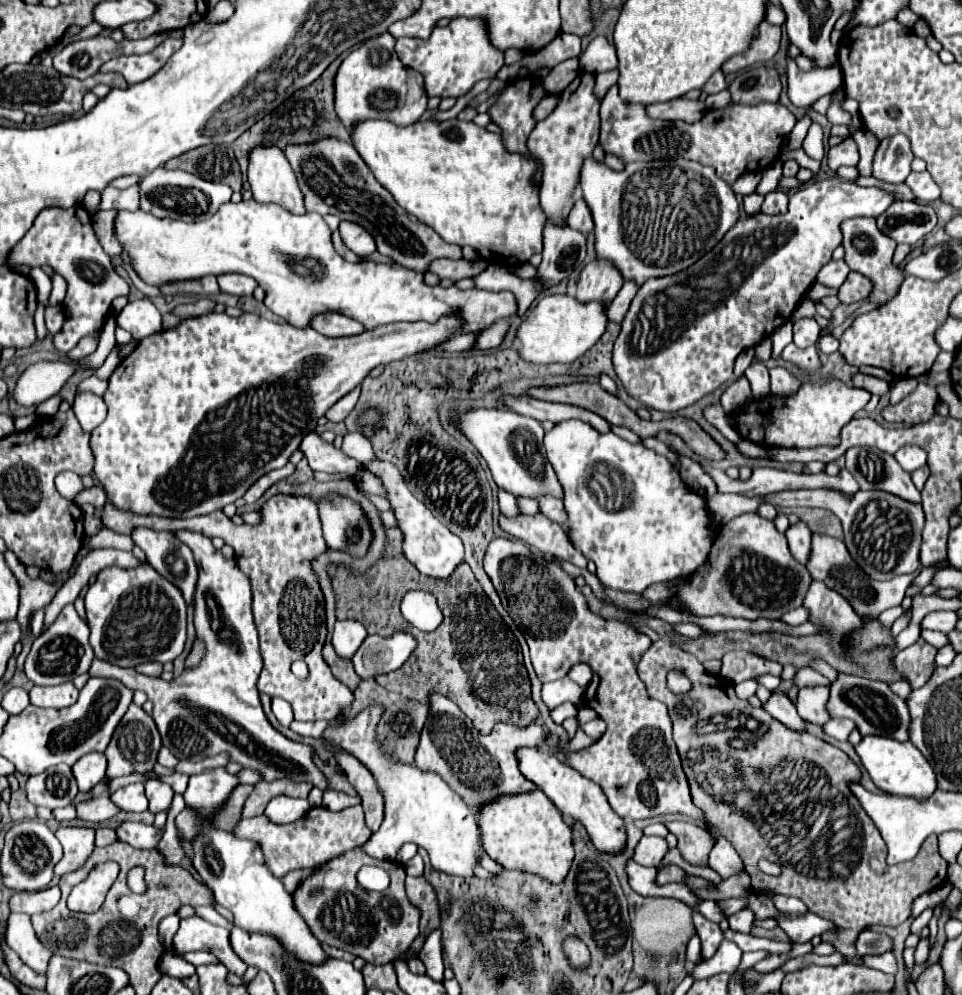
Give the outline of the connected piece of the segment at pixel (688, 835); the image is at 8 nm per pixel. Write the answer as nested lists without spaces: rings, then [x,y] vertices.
[[[666,821],[666,829],[676,835],[678,849],[686,861],[694,865],[706,865],[708,853],[714,847],[714,839],[710,837],[706,827],[688,823],[688,821]]]

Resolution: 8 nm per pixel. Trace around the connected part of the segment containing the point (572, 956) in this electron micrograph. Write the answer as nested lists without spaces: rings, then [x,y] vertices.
[[[568,937],[564,941],[564,953],[572,965],[588,965],[588,947],[576,937]]]

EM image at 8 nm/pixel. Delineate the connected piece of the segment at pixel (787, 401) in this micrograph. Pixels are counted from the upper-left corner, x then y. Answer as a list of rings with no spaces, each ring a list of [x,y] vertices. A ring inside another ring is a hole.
[[[826,377],[818,381],[806,381],[800,389],[786,397],[766,395],[764,399],[750,399],[736,411],[732,421],[742,439],[748,439],[766,447],[786,449],[812,449],[820,445],[836,447],[840,443],[840,429],[868,403],[870,393],[856,389],[840,381],[838,377]]]

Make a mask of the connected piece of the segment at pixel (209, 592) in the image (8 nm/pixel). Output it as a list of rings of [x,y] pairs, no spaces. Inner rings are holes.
[[[178,531],[176,537],[192,549],[200,571],[194,597],[196,629],[206,641],[206,657],[200,667],[184,671],[178,679],[162,685],[160,677],[140,675],[134,669],[94,659],[90,675],[112,677],[132,689],[146,691],[148,699],[154,703],[152,717],[162,735],[162,743],[178,759],[202,761],[228,751],[232,761],[256,769],[264,777],[296,777],[326,789],[324,775],[312,763],[312,747],[286,739],[270,725],[262,711],[256,689],[262,657],[258,649],[258,631],[252,619],[250,579],[238,569],[234,559],[226,559],[222,551],[214,549],[208,537],[192,531]]]

